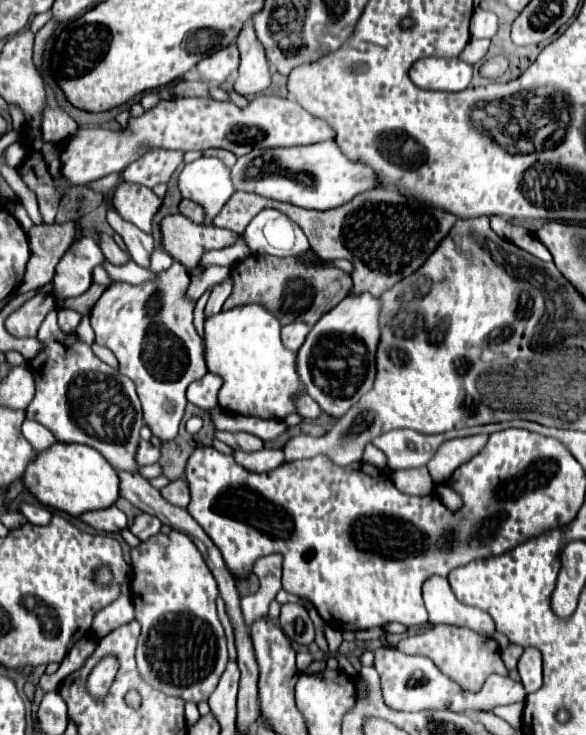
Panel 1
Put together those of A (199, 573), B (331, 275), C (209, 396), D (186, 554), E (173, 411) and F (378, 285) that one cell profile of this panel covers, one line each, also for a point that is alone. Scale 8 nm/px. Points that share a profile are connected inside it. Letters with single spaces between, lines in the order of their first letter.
A D
B
C
E
F

